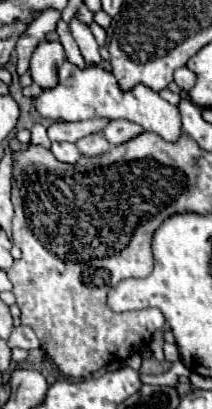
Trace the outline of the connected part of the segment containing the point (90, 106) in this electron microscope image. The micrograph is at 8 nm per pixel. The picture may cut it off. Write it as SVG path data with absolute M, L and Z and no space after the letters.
M64 62L58 70L58 84L50 90L44 90L36 98L36 110L42 118L52 122L78 122L90 118L124 118L130 122L140 124L148 132L156 132L166 142L176 142L182 136L182 122L180 112L176 106L168 104L160 98L158 92L150 90L148 86L138 84L136 88L122 92L118 88L116 78L102 70L100 66L88 66L86 70L78 70L70 62Z

